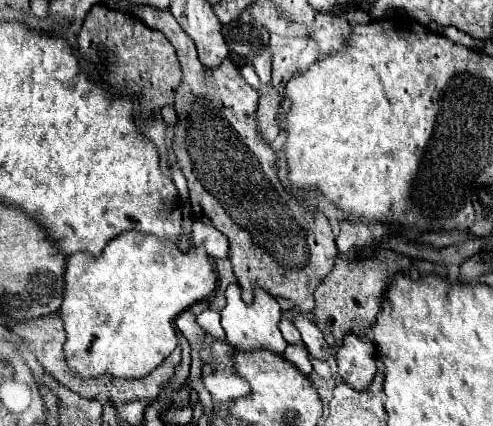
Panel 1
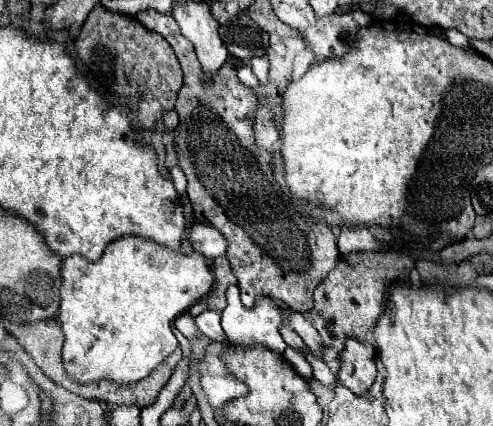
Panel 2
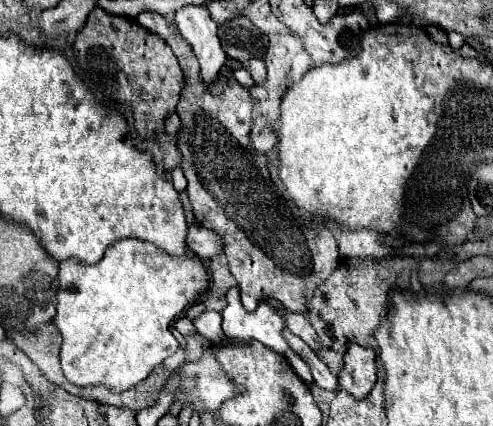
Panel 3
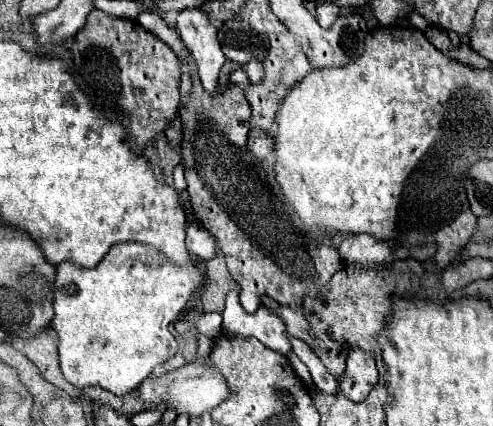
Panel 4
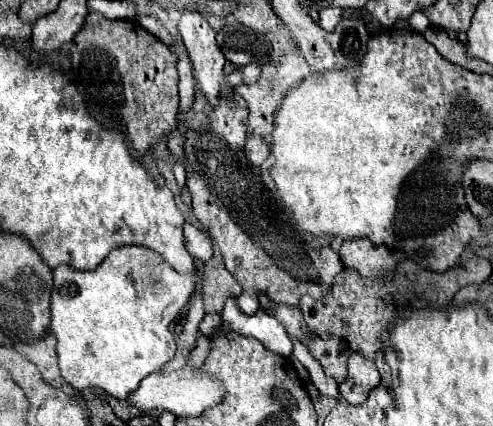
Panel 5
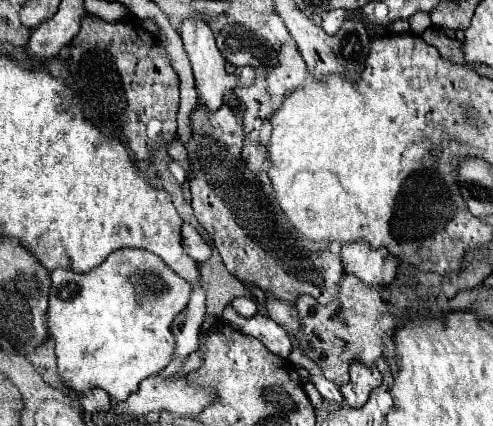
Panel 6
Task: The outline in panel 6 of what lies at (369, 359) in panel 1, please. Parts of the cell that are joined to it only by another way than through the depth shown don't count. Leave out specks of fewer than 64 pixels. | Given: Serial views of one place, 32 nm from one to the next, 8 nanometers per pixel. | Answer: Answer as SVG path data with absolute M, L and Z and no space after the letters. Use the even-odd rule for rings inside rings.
M352 360L350 382L344 384L340 388L340 392L352 408L360 408L368 400L370 392L374 388L378 388L380 384L382 384L382 376L380 376L378 368L372 368L368 364L364 364L362 360Z

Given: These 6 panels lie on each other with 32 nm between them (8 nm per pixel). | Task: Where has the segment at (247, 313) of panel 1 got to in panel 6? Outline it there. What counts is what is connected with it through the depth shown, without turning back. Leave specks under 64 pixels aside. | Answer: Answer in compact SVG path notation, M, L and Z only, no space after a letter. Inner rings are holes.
M228 304L224 308L222 322L230 324L232 328L238 328L238 332L244 332L248 336L262 340L262 344L266 344L266 348L276 356L288 358L288 354L292 352L292 340L288 332L280 324L276 324L270 316L264 316L258 312L252 318L244 318L232 308L232 304Z

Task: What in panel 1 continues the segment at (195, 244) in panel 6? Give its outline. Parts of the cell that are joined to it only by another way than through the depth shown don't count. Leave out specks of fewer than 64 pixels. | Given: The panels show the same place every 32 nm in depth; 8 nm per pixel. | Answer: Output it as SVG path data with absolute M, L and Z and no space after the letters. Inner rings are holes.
M194 222L192 240L196 246L204 246L212 258L228 258L230 244L228 244L226 236L220 230L216 230L214 226L204 224L204 222Z

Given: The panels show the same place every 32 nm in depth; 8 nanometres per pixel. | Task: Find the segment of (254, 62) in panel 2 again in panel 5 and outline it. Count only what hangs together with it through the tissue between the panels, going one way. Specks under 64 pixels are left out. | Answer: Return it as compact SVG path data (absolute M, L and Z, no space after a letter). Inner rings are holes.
M248 64L242 68L244 72L244 84L256 84L260 78L260 66L258 64Z

